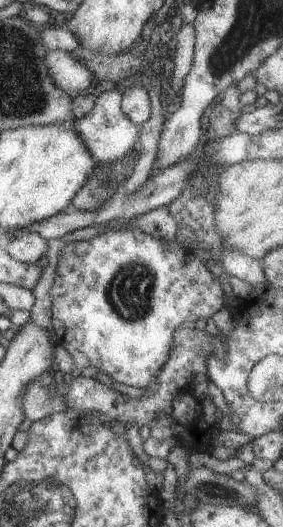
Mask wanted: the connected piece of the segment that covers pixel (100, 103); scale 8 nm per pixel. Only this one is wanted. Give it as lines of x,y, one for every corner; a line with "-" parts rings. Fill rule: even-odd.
115,89
101,93
94,101
93,109
81,119
74,120
75,131
91,152
96,164
111,163
125,157
139,144
141,127
135,125
122,110
122,94

